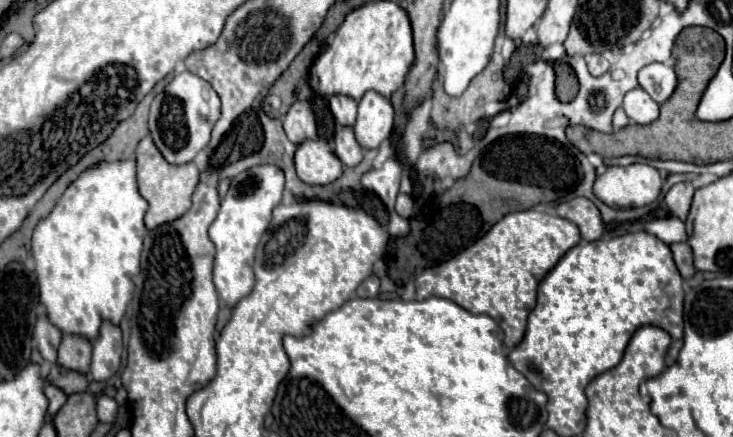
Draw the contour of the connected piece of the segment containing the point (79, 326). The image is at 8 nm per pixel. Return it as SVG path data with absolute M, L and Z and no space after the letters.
M126 159L118 163L98 163L86 169L60 197L52 213L42 219L32 235L32 255L36 261L36 275L40 287L40 303L46 307L46 315L62 333L76 333L80 337L96 337L100 321L112 321L118 325L128 309L134 293L132 275L140 269L143 249L144 213L148 203L138 195L136 187L136 161Z

